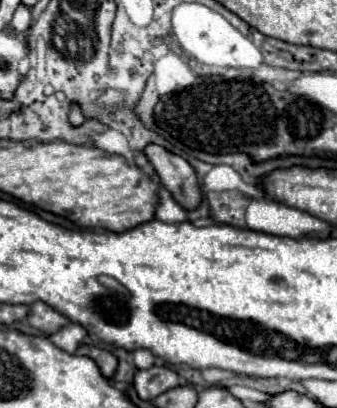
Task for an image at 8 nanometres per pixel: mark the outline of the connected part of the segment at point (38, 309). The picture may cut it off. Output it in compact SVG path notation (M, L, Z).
M35 302L35 304L31 304L31 312L27 316L27 322L33 328L37 328L43 334L49 336L55 330L59 330L61 326L65 326L69 322L69 318L63 316L63 314L59 314L57 310L53 310L51 306L47 306L45 302Z

